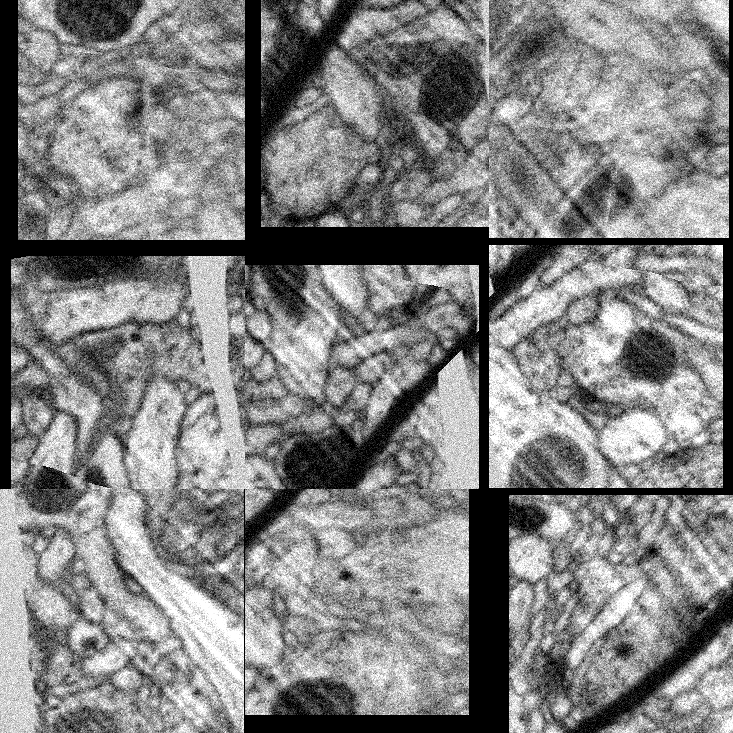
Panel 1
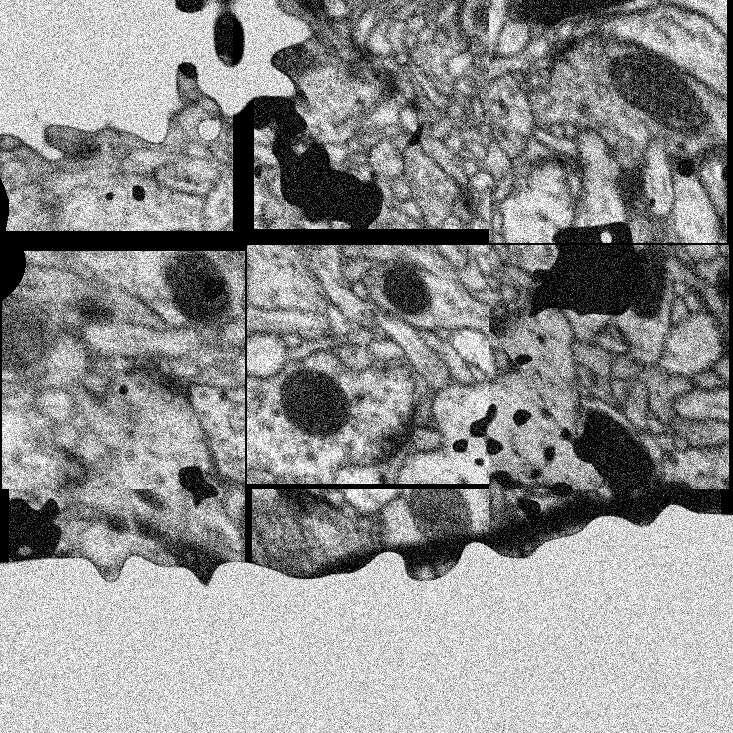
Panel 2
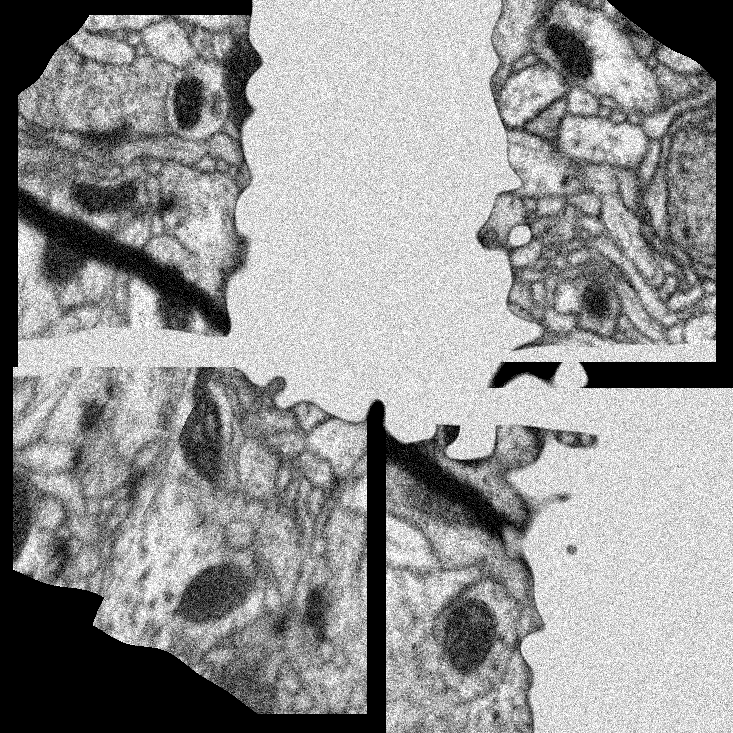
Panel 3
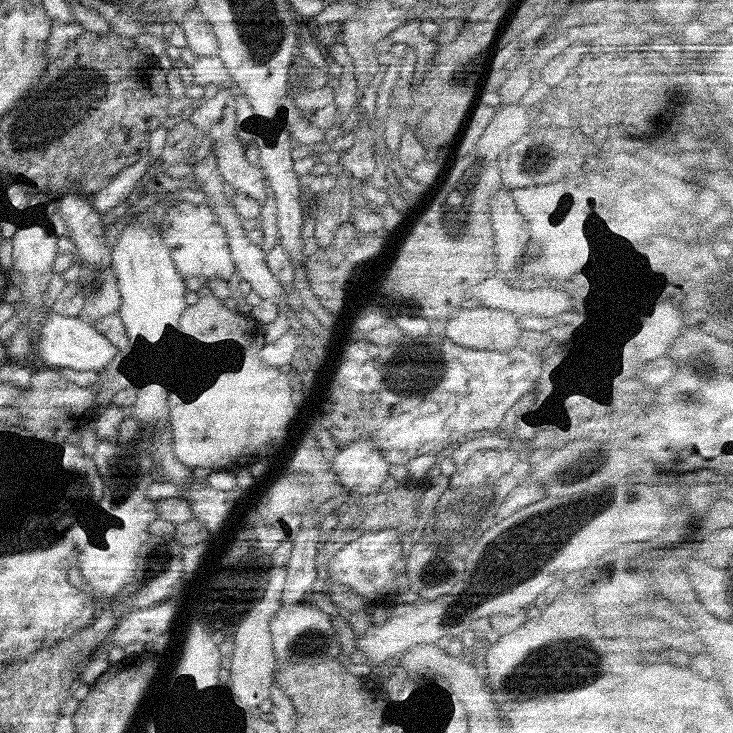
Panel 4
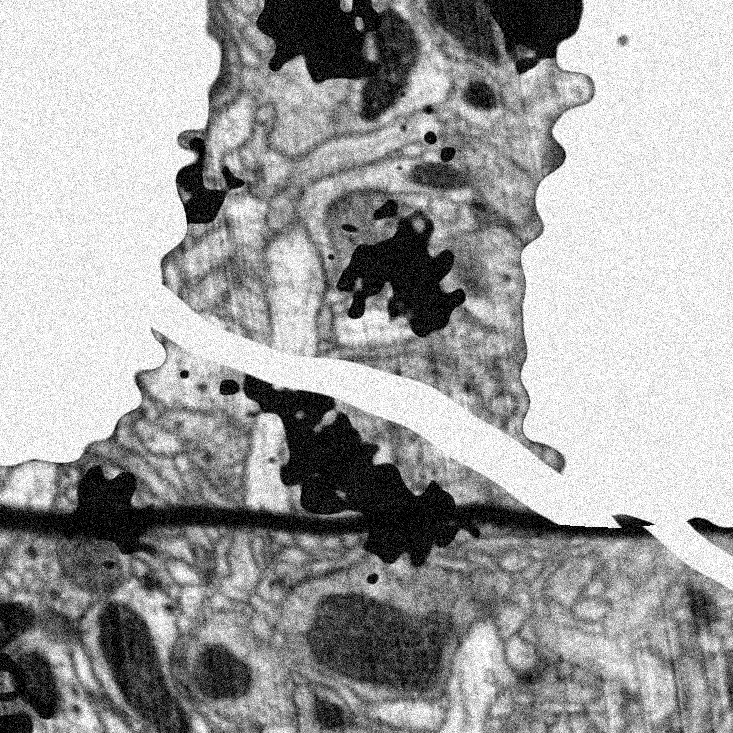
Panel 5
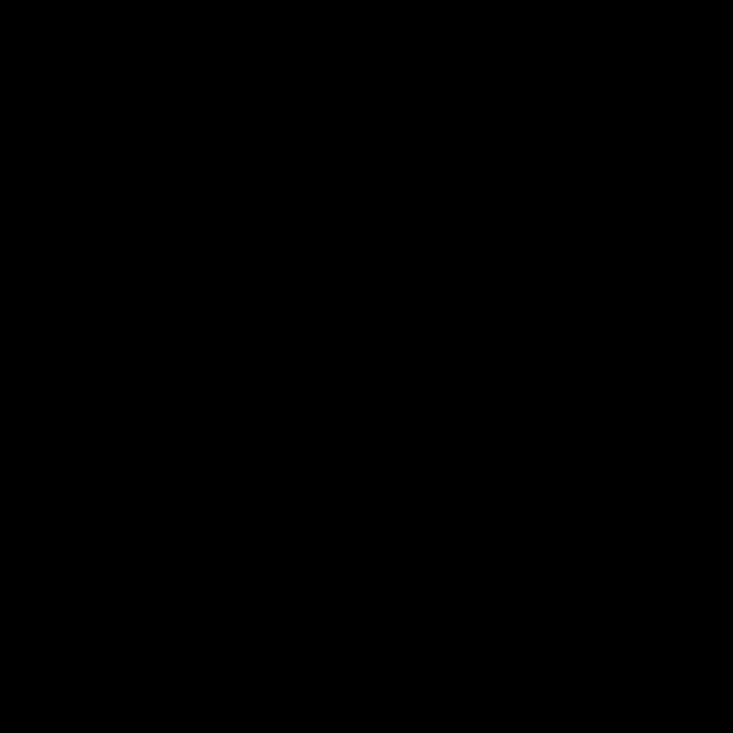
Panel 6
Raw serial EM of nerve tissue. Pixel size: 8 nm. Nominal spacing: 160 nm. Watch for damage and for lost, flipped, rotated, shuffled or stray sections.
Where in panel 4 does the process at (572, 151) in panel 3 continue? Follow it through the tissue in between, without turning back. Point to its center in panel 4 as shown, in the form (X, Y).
(84, 230)

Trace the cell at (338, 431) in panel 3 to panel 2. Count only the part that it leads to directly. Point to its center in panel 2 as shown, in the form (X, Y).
(261, 355)

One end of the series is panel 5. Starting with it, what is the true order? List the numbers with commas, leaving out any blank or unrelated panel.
5, 1, 2, 4, 3

